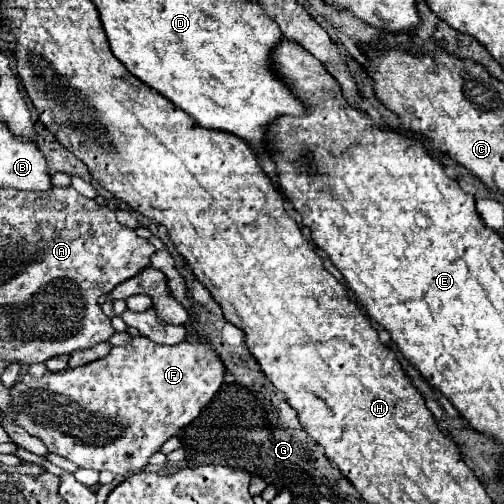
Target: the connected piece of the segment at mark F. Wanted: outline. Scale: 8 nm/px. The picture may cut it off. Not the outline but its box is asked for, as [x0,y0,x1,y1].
[8,336,224,476]

